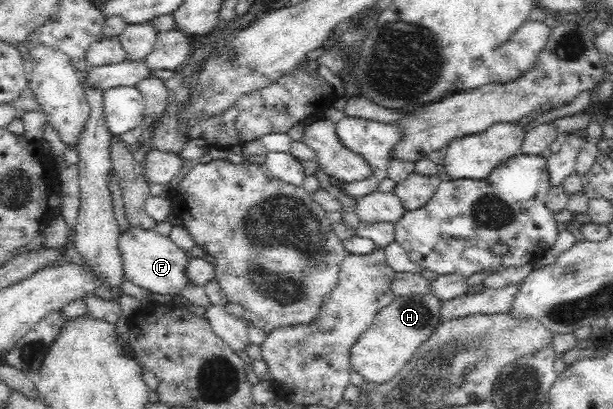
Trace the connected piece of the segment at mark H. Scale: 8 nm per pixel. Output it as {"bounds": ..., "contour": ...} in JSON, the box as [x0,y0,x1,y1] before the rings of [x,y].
{"bounds":[350,293,442,384],"contour":[[[431,293],[395,296],[387,307],[377,312],[373,323],[350,349],[352,369],[361,374],[367,383],[381,384],[395,377],[442,321],[441,302]]]}

